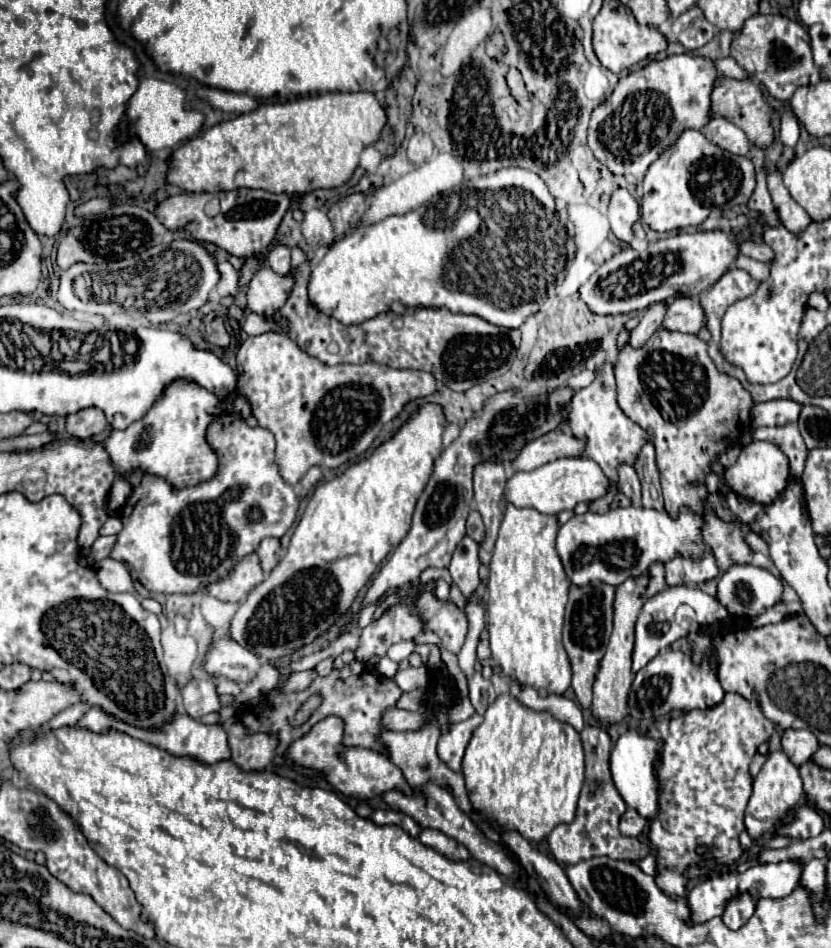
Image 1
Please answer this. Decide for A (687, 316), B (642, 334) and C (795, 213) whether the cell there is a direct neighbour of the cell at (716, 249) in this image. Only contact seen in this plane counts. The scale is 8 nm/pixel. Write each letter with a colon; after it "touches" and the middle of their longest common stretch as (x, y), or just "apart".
A: touches (685, 295)
B: touches (651, 304)
C: apart

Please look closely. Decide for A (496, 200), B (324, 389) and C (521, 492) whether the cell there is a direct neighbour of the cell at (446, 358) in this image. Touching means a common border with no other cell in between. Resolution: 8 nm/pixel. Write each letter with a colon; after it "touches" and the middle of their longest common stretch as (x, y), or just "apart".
A: touches (330, 314)
B: touches (354, 363)
C: apart

